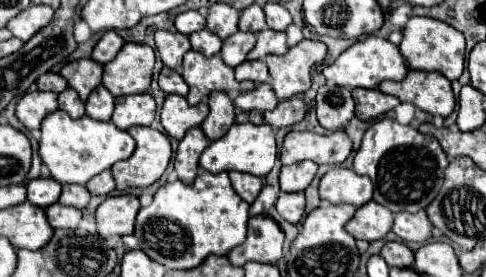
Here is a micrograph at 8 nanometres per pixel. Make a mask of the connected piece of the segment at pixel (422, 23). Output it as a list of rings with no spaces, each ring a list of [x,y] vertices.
[[[410,17],[406,27],[402,29],[402,43],[400,53],[408,61],[410,69],[422,69],[422,71],[440,71],[446,79],[454,81],[464,71],[464,37],[454,27],[430,19],[430,17]]]

